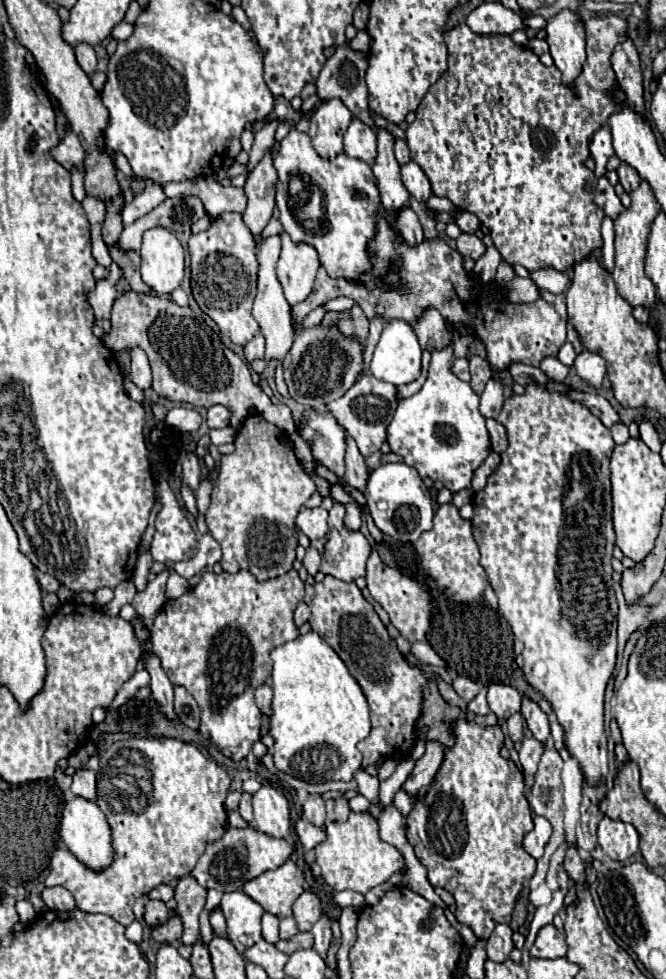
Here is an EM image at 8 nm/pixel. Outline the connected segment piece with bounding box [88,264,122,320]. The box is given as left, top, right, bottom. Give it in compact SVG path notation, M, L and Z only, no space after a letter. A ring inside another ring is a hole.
M112 264L108 268L108 278L106 280L98 280L96 288L88 294L88 302L94 308L94 316L96 320L110 320L110 310L112 304L118 296L116 292L116 282L122 278L122 270L118 268L118 264Z

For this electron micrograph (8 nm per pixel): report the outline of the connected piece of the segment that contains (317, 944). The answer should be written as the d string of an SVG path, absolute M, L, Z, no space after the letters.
M322 916L314 928L312 928L312 934L314 934L314 950L326 958L326 952L328 952L328 946L330 946L330 940L332 940L332 932L330 932L330 924L332 920L328 916Z

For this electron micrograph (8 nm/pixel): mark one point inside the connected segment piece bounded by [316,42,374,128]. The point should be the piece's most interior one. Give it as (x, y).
(342, 77)

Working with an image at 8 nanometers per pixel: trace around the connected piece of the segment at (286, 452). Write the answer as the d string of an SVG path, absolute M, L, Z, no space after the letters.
M262 414L248 416L238 430L234 438L236 450L232 454L222 456L220 472L214 482L212 494L210 494L210 508L206 510L206 524L214 540L222 546L222 568L224 572L238 572L240 568L246 568L256 580L268 580L276 578L280 574L286 574L292 570L292 562L296 558L296 524L294 518L304 506L304 502L316 492L314 480L302 470L290 438L262 418Z

